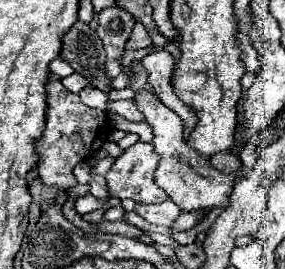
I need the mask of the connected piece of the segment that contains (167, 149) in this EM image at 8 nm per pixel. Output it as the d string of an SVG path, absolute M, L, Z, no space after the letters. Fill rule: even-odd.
M145 91L137 93L135 103L137 103L139 111L145 115L145 121L153 127L153 133L155 133L153 145L155 145L155 151L163 157L163 163L159 165L159 173L155 173L155 179L167 191L167 195L173 199L173 203L181 211L213 209L213 207L225 209L231 203L229 201L231 189L233 189L235 179L243 171L243 165L237 171L233 171L231 175L217 171L209 163L209 159L201 157L195 149L191 149L183 143L183 121L171 109L163 107L163 103L159 103L159 99L153 93L145 93Z

